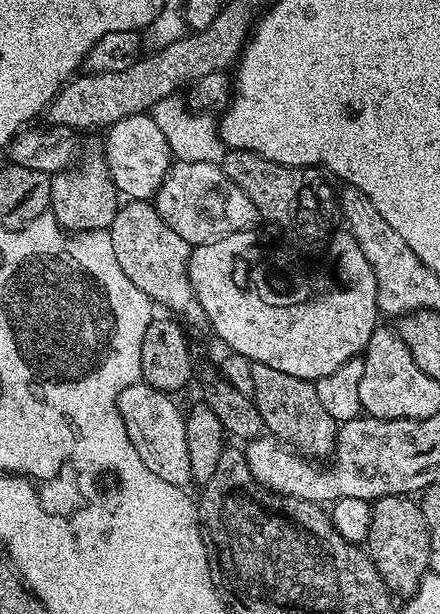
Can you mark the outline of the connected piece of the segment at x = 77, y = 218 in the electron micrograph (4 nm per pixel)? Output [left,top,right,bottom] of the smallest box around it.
[50,153,122,232]

